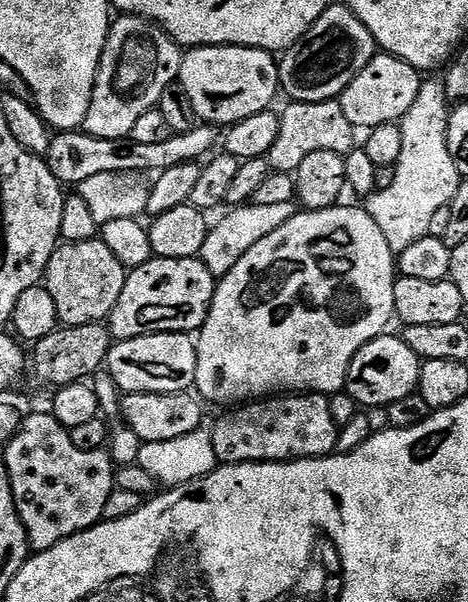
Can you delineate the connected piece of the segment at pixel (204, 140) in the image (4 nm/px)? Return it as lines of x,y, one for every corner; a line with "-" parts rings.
200,123
193,131
172,133
169,139
165,139
165,143
137,143
130,139
122,141
97,139
86,131
59,131
52,136
45,160
59,184
64,187
70,187
70,185
78,187
87,179
105,172
124,175
145,175
141,173
158,175
169,167
177,167
181,163
190,161
198,162
200,159
206,158
212,152
210,149
217,145
215,133
216,130
212,126

